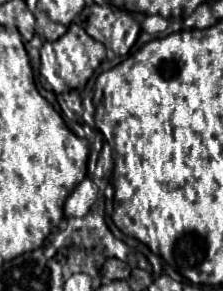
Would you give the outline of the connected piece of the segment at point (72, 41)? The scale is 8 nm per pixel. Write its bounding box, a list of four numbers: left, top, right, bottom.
[40,23,105,94]

